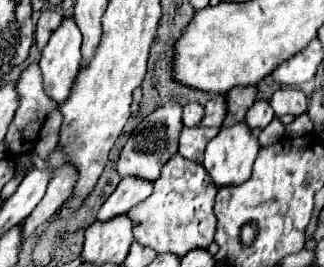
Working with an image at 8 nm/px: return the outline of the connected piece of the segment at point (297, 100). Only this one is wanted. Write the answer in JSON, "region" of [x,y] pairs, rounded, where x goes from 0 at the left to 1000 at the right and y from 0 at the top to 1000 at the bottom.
{"region":[[[864,330],[864,337],[846,345],[833,390],[840,390],[852,434],[877,434],[877,427],[920,434],[920,427],[938,427],[944,419],[951,367],[920,330]]]}

